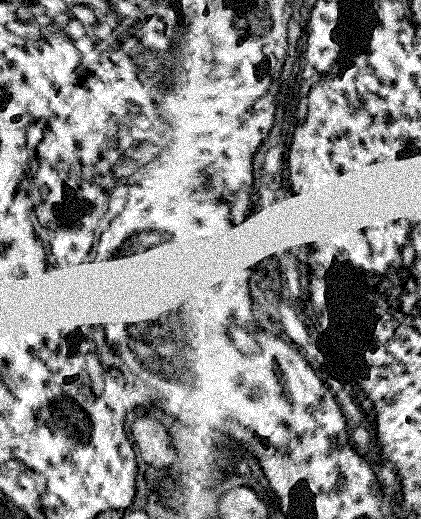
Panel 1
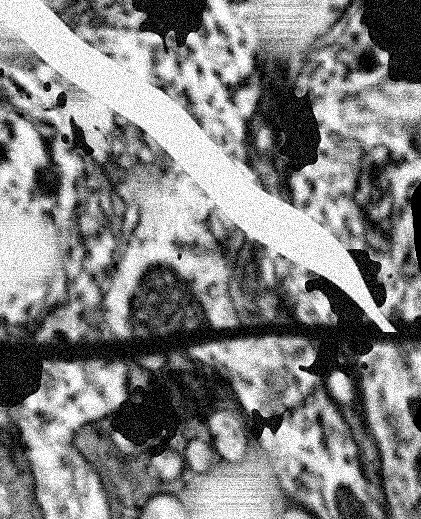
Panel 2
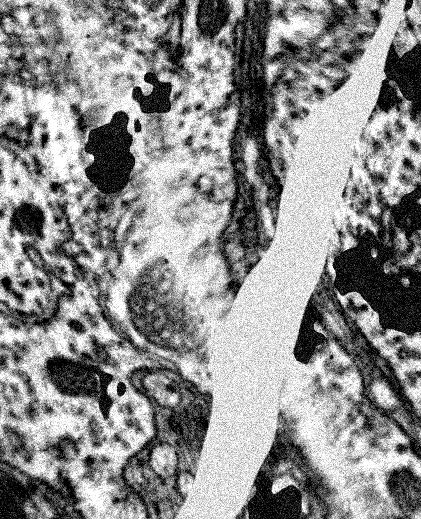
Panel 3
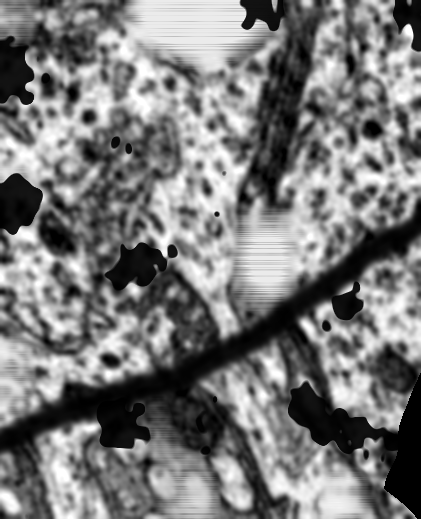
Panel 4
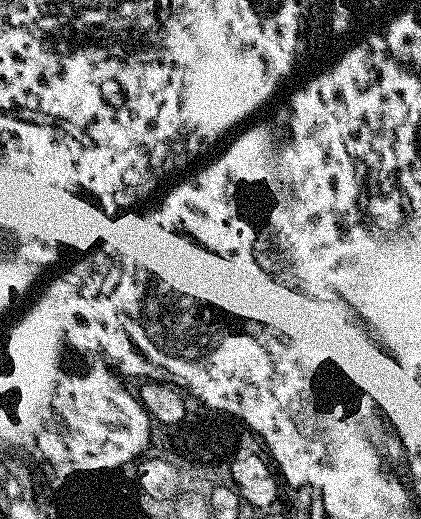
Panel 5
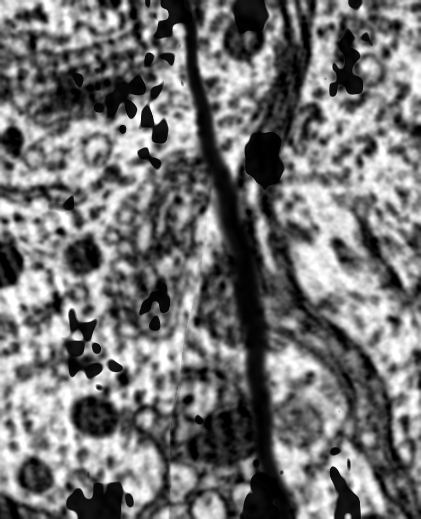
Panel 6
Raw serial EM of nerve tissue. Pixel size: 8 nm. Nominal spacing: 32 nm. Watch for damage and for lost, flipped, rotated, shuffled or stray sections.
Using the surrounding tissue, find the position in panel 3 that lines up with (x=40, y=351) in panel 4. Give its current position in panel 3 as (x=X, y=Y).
(x=16, y=323)

